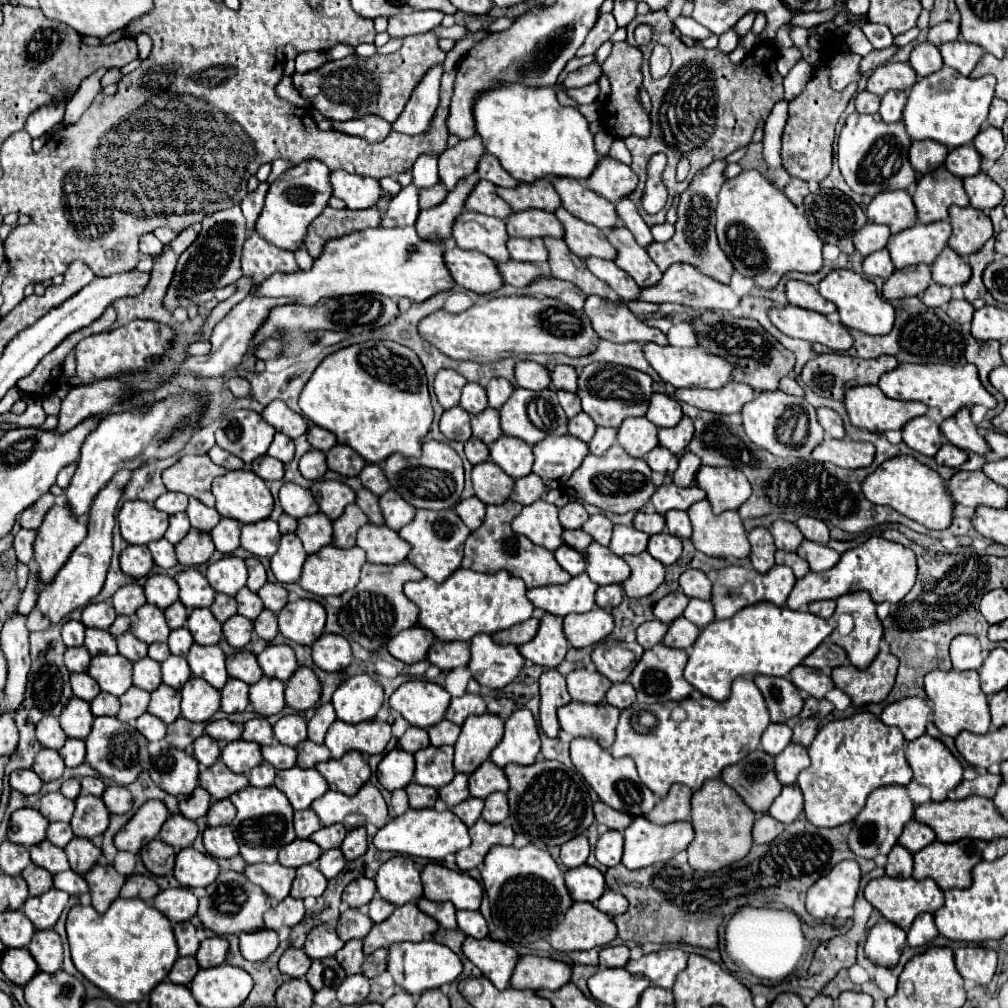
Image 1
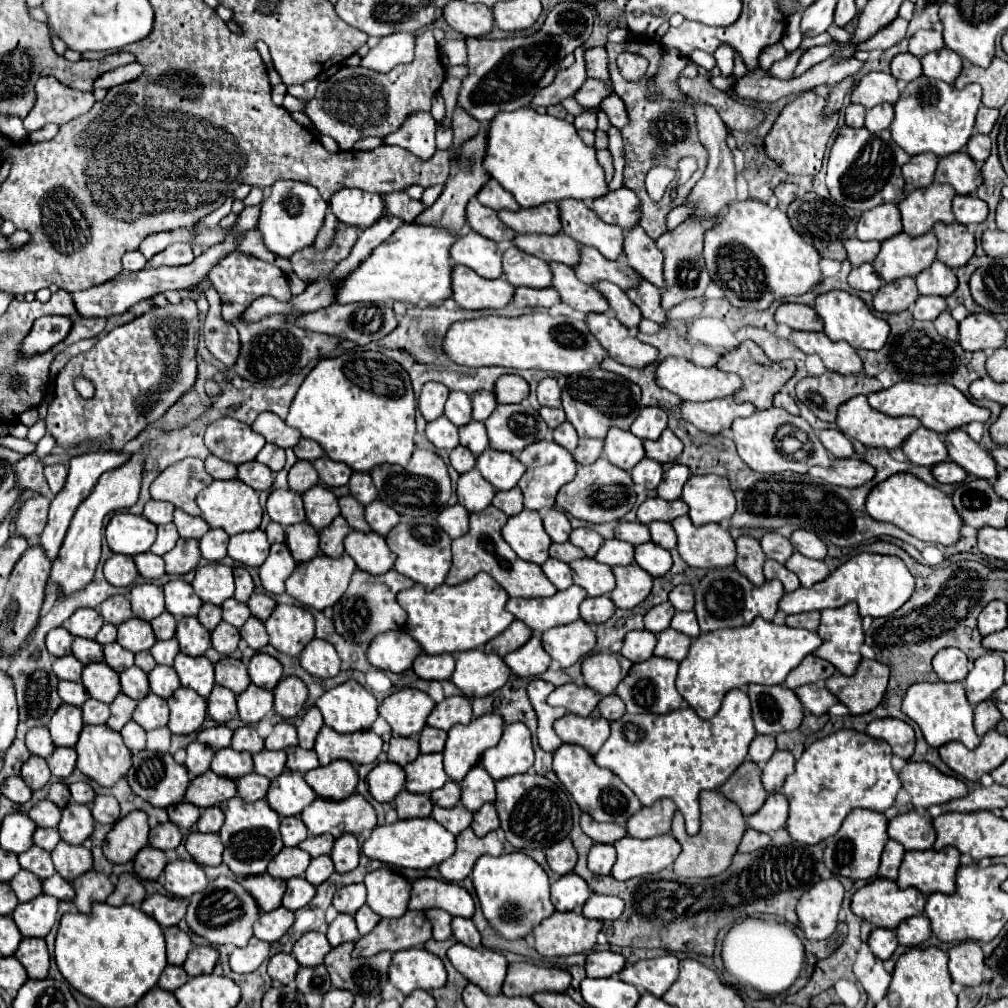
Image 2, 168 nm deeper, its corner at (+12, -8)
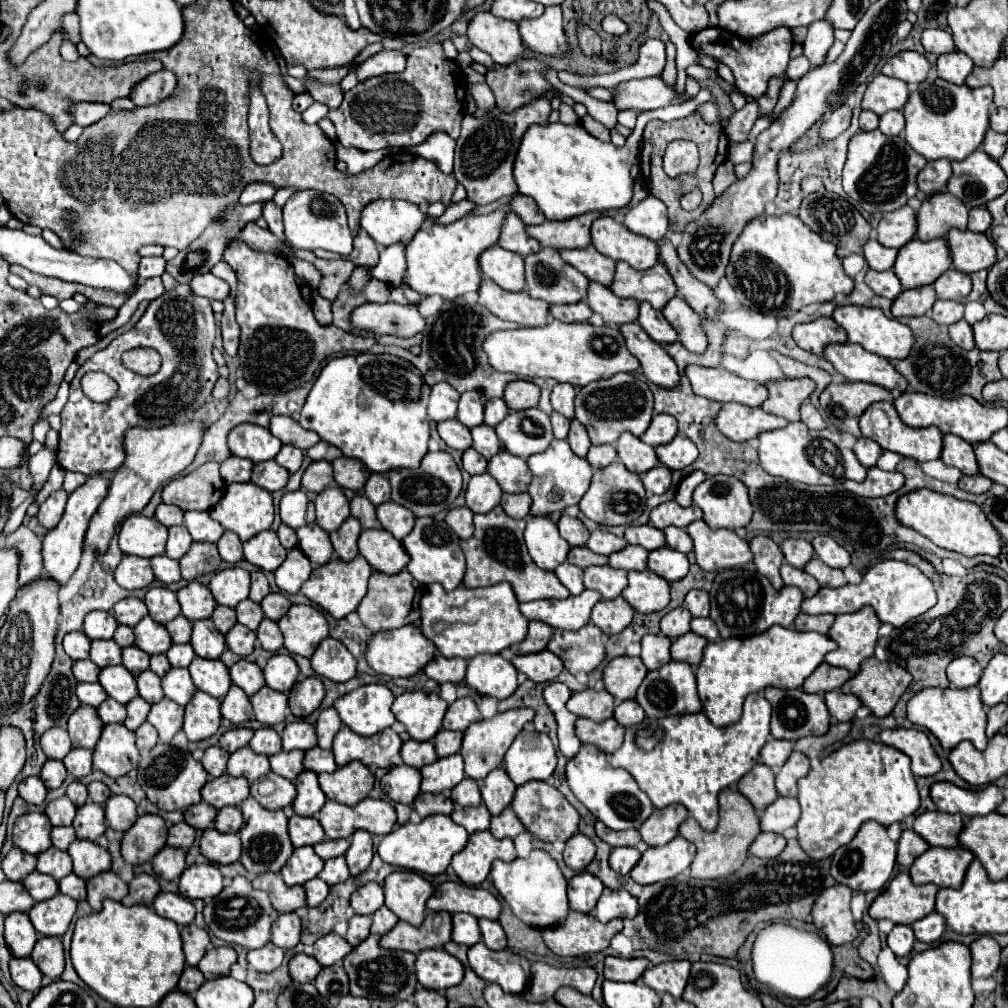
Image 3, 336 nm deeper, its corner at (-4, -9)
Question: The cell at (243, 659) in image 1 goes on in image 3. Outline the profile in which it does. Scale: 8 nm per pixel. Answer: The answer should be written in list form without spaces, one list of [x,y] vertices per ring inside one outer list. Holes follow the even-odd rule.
[[[240,659],[236,665],[232,665],[230,677],[232,677],[232,683],[244,689],[246,695],[254,695],[264,685],[262,669],[248,659]]]

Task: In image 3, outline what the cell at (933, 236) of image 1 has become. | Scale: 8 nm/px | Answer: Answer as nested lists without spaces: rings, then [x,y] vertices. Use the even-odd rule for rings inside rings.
[[[912,239],[900,247],[894,273],[902,283],[902,289],[916,289],[932,285],[948,267],[952,265],[952,255],[948,251],[946,239],[920,241]]]

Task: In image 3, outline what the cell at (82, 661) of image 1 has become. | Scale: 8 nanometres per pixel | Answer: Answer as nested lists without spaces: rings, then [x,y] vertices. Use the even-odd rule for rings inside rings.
[[[82,659],[82,661],[76,661],[72,665],[72,673],[78,681],[98,681],[98,673],[100,673],[100,667],[96,667],[96,663],[92,663],[90,659]]]

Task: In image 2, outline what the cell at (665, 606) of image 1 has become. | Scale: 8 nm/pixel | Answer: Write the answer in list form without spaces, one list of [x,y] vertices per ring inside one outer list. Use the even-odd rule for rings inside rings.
[[[662,602],[660,606],[648,610],[648,614],[644,616],[644,628],[654,634],[660,634],[662,630],[670,628],[670,620],[674,614],[676,614],[674,606],[670,602]]]

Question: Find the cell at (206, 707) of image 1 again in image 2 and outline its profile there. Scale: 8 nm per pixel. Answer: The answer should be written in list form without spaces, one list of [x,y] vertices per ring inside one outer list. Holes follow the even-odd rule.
[[[178,688],[170,698],[170,722],[168,728],[174,734],[196,732],[206,718],[206,700],[198,696],[192,688]]]

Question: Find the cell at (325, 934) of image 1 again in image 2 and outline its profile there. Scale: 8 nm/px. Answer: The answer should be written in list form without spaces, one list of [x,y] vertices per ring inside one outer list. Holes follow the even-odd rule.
[[[306,932],[294,944],[294,956],[300,966],[318,966],[322,964],[324,956],[332,950],[328,938],[320,932]]]

